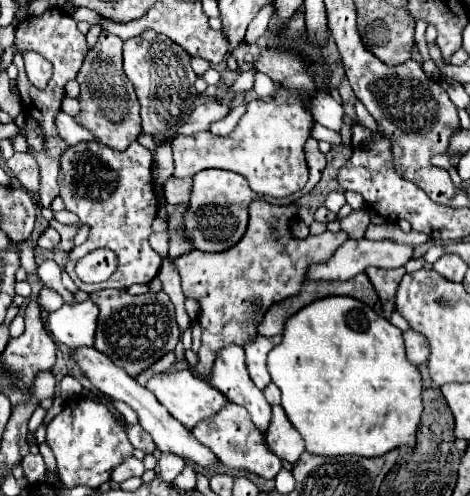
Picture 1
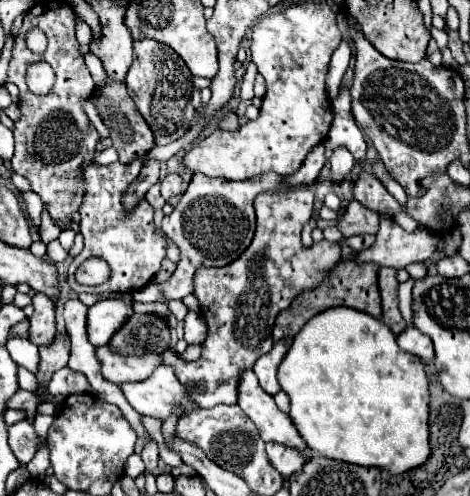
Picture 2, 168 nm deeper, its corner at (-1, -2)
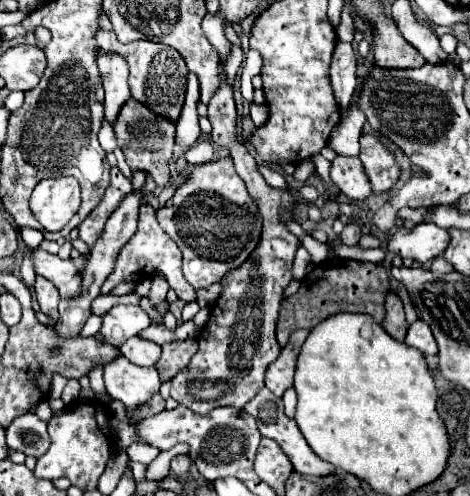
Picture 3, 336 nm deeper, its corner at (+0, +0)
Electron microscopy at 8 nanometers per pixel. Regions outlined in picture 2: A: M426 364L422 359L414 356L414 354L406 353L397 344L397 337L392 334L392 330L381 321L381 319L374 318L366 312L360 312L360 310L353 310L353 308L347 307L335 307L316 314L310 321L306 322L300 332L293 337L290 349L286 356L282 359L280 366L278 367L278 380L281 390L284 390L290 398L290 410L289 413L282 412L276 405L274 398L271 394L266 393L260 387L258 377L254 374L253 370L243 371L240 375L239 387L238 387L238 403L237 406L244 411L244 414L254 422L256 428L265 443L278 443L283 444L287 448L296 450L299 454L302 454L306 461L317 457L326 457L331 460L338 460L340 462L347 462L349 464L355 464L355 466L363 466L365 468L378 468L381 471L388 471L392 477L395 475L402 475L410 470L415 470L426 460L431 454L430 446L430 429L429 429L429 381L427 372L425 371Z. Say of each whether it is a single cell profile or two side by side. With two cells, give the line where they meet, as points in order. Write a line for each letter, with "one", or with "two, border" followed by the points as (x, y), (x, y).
A: two, border (289, 413), (290, 421), (315, 455)

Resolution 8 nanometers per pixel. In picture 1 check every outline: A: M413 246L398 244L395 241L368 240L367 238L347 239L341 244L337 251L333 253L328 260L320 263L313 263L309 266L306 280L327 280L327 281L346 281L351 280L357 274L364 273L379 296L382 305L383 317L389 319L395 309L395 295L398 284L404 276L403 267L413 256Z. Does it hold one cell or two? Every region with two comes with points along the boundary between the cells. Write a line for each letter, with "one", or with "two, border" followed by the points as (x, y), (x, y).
A: two, border (402, 267), (384, 268), (370, 266), (364, 272)

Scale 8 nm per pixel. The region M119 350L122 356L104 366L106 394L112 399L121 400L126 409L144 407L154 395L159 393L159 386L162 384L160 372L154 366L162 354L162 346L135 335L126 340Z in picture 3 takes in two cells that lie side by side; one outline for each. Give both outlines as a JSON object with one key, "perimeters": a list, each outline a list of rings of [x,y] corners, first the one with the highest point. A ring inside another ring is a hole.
{"perimeters":[[[[136,335],[129,338],[119,347],[121,354],[127,360],[144,367],[150,367],[159,361],[162,354],[162,346],[158,346],[149,340],[143,340]]],[[[124,356],[104,366],[104,384],[108,396],[121,400],[126,409],[144,407],[159,393],[160,372],[153,365],[137,365]]]]}

